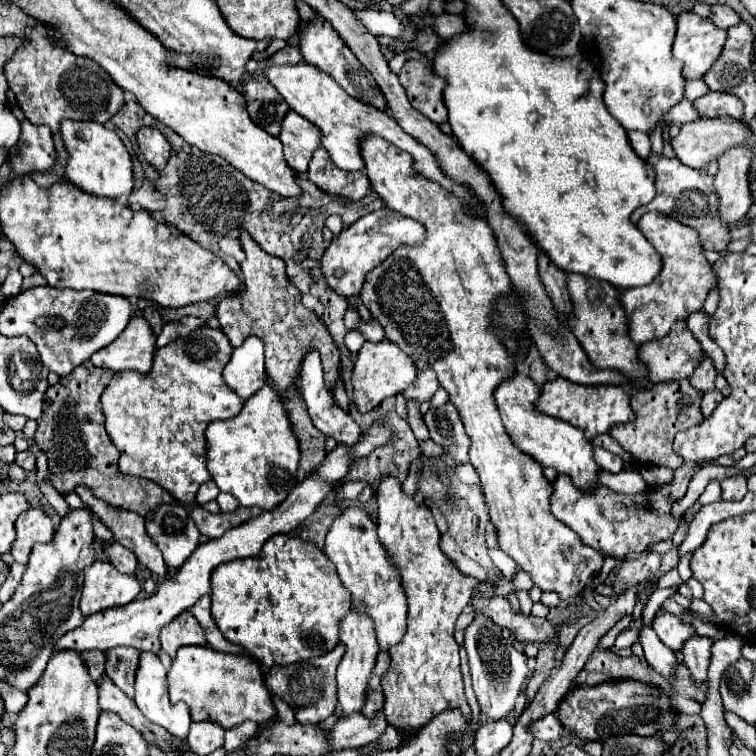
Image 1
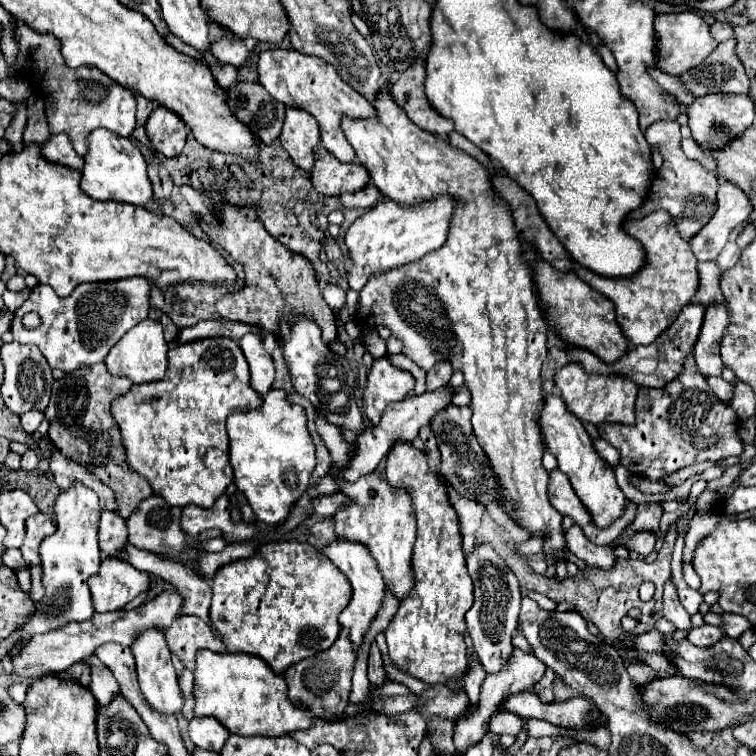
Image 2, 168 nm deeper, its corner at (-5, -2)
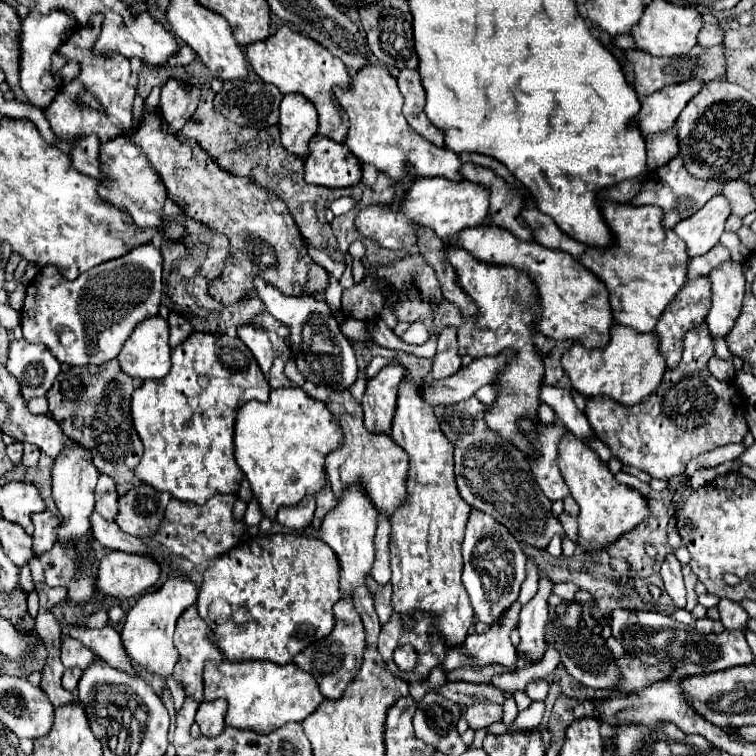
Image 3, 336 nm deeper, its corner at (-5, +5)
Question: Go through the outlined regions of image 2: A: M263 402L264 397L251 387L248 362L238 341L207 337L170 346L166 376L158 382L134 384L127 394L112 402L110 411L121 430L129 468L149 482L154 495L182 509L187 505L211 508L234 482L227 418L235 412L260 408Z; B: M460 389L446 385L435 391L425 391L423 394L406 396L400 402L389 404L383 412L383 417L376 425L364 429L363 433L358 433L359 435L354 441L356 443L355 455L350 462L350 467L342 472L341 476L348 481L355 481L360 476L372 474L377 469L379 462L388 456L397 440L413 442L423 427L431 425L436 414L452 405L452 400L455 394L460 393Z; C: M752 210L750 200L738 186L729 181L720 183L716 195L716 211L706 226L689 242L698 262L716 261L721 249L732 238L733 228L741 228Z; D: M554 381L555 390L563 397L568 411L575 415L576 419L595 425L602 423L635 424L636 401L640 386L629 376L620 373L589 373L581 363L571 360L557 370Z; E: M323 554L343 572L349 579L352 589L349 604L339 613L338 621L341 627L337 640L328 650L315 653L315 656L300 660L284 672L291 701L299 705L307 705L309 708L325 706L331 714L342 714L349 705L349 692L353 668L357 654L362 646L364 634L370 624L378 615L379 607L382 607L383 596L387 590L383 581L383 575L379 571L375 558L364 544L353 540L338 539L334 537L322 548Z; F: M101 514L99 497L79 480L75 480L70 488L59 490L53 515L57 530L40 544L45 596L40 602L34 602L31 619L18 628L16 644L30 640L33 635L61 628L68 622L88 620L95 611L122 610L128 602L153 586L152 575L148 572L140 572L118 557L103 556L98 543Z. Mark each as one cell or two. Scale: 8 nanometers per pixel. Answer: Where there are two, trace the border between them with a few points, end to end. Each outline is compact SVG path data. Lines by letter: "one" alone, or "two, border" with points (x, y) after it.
A: one
B: one
C: one
D: one
E: two, border (341, 630), (344, 629), (347, 632), (351, 644), (356, 651)
F: two, border (103, 556), (99, 569), (87, 581), (91, 602), (95, 610)

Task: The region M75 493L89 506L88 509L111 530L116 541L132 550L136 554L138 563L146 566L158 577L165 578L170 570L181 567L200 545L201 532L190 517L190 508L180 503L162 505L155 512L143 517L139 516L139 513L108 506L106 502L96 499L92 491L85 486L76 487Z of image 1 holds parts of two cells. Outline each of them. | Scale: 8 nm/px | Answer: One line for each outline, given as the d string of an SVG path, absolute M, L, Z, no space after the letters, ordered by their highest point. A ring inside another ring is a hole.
M85 486L76 487L75 493L111 530L116 541L136 554L139 564L146 566L158 577L165 578L168 575L170 567L167 566L158 545L152 542L147 533L145 517L139 516L139 513L108 506L106 502L96 499L92 491Z
M180 503L158 507L145 516L145 525L170 570L181 567L200 545L201 532L190 517L190 508Z

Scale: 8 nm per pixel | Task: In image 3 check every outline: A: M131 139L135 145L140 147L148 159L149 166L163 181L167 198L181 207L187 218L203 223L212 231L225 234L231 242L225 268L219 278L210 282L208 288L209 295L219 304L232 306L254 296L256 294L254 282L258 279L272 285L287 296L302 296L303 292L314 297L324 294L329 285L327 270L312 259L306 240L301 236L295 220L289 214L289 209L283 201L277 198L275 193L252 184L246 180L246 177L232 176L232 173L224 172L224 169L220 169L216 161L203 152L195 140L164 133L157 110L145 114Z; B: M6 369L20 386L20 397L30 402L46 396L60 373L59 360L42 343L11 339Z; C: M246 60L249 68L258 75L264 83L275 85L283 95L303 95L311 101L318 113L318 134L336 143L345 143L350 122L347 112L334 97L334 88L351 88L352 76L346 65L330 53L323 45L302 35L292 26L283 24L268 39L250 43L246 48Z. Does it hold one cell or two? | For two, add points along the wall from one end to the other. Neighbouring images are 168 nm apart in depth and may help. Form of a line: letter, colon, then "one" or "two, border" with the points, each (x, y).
A: one
B: one
C: one

